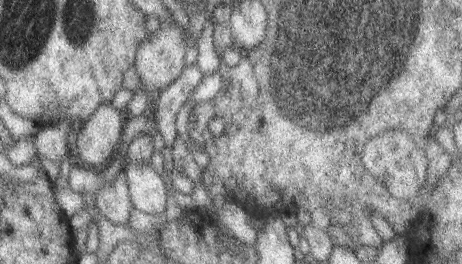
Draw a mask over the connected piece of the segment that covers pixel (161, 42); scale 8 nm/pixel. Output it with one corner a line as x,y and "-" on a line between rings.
168,16
164,22
160,23
157,35
148,35
148,39
139,44
135,51
134,68
140,80
140,88
150,95
153,90
162,91
177,80
183,67
186,66
183,60
185,50
183,33
175,27
175,23
173,16

